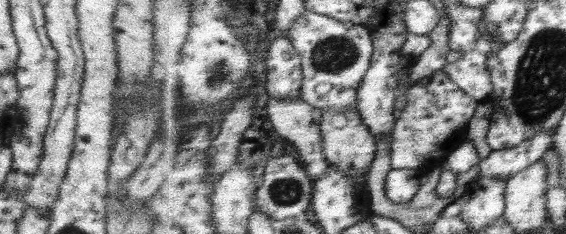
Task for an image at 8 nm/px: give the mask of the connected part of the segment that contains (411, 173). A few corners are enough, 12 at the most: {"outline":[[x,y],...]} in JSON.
{"outline":[[394,168],[388,198],[407,205],[423,187],[424,171]]}

